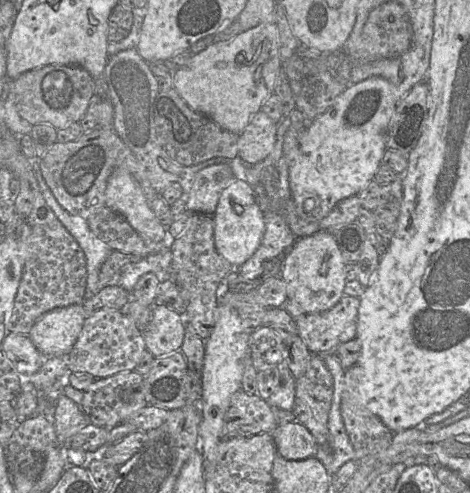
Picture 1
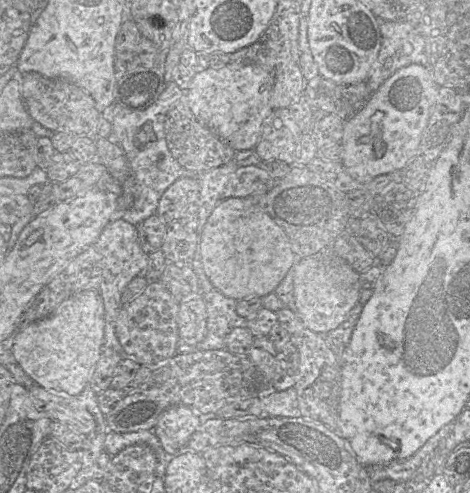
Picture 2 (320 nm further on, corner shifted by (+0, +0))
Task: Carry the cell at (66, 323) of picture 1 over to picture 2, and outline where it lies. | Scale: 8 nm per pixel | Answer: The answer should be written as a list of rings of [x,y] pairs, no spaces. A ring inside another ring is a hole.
[[[98,290],[79,292],[63,301],[48,317],[14,334],[17,363],[35,384],[51,392],[78,396],[90,385],[93,370],[104,347],[105,310]]]

